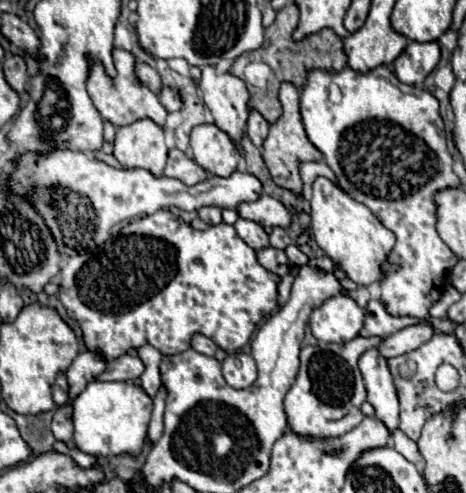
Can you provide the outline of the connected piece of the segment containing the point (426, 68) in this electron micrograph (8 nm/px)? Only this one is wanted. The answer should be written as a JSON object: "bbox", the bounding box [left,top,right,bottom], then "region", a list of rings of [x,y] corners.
{"bbox":[394,42,440,86],"region":[[[410,42],[408,48],[394,60],[394,74],[400,82],[418,86],[436,68],[440,60],[440,50],[436,42]]]}

